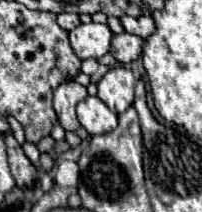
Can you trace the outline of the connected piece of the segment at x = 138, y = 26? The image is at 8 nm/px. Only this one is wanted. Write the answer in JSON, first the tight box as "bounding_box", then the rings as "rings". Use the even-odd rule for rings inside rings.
{"bounding_box":[120,16,156,40],"rings":[[[122,16],[120,22],[122,22],[122,26],[124,26],[126,32],[136,34],[136,36],[140,36],[140,38],[144,38],[144,40],[156,32],[156,24],[154,24],[152,16],[140,16],[140,18]]]}

